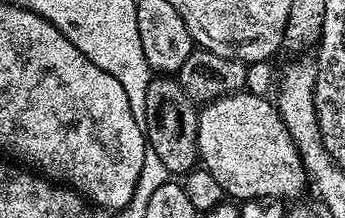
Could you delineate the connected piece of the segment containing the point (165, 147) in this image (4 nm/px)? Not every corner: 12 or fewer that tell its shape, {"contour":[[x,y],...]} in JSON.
{"contour":[[169,75],[150,76],[139,113],[158,163],[198,164],[195,103]]}

